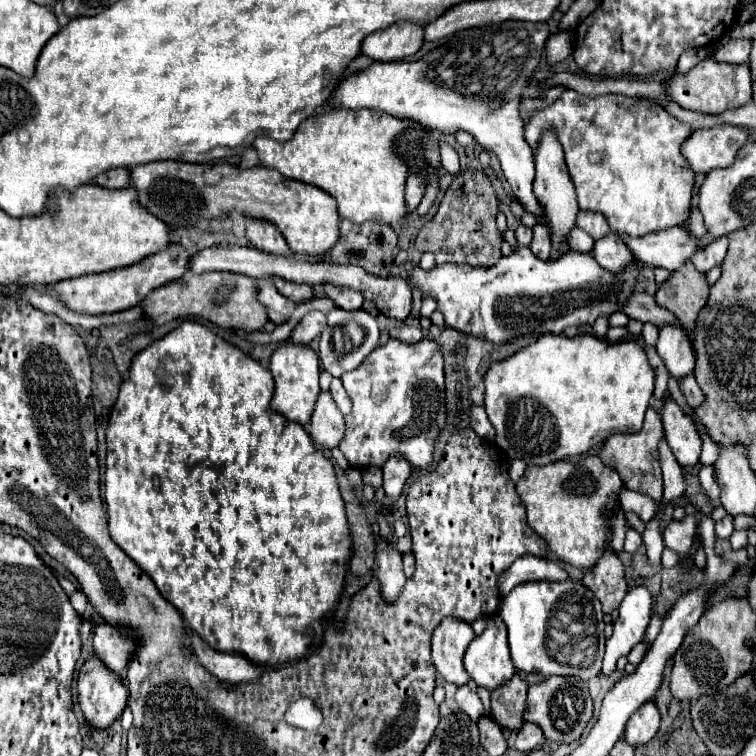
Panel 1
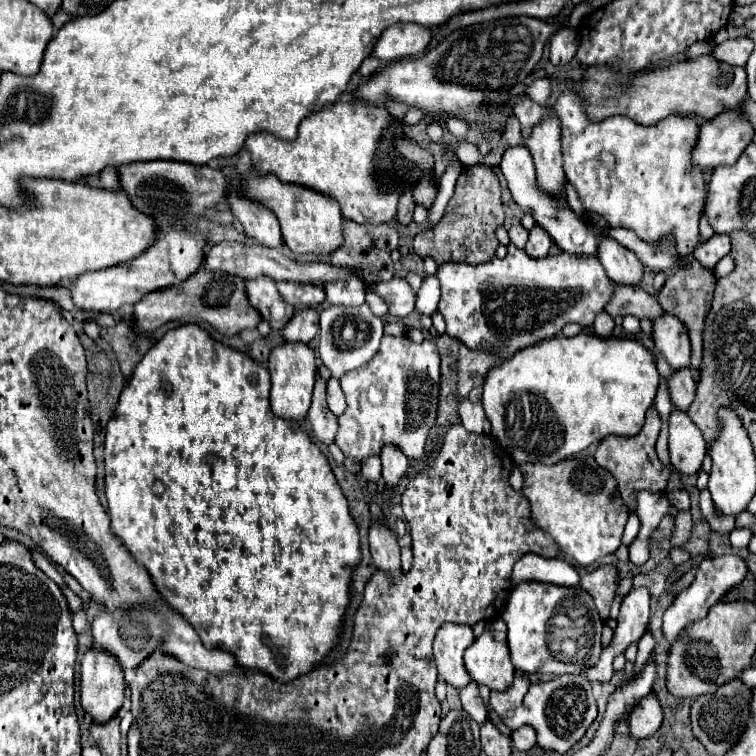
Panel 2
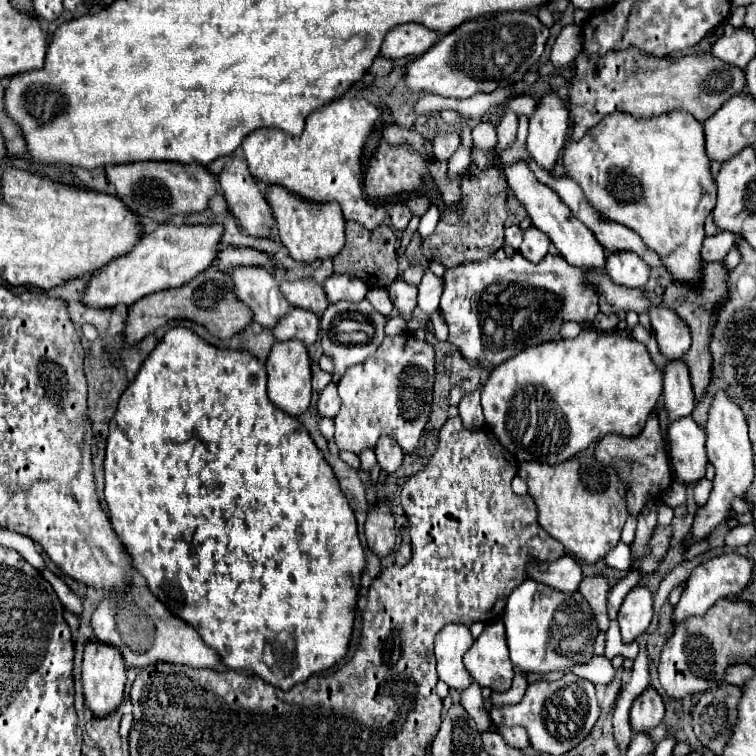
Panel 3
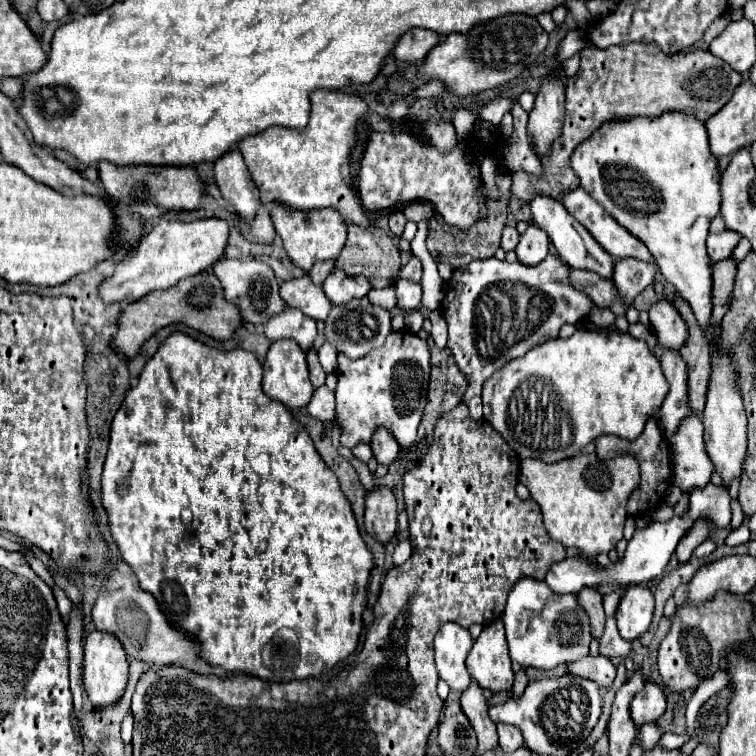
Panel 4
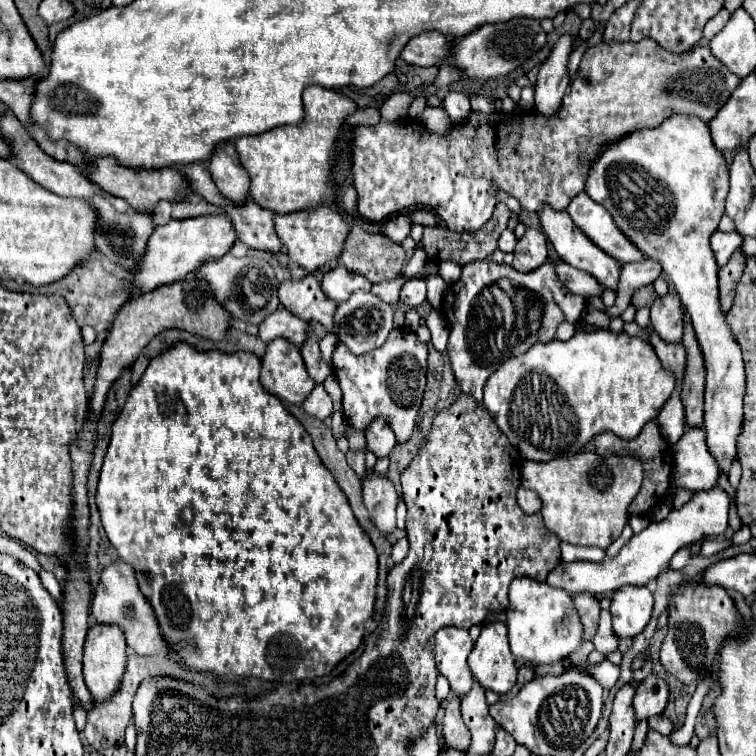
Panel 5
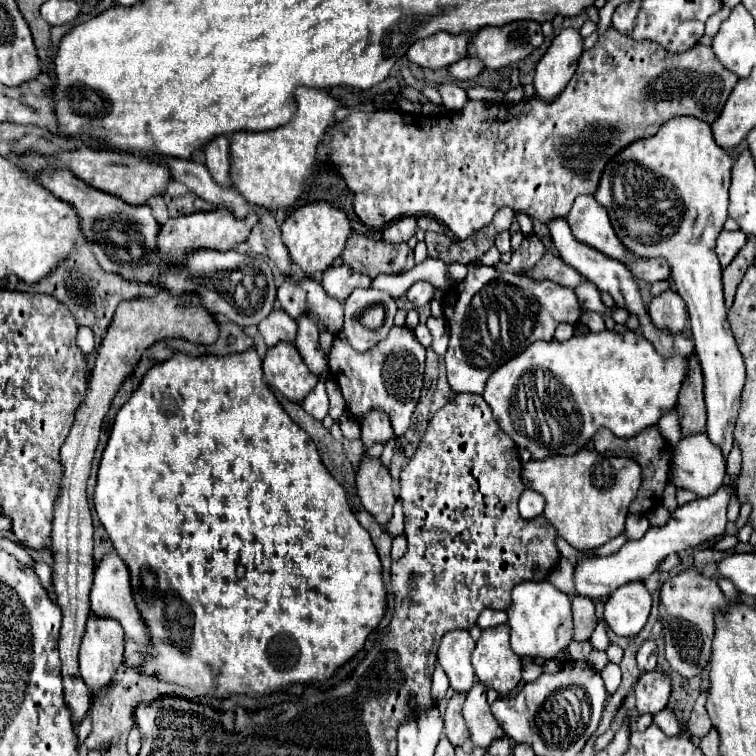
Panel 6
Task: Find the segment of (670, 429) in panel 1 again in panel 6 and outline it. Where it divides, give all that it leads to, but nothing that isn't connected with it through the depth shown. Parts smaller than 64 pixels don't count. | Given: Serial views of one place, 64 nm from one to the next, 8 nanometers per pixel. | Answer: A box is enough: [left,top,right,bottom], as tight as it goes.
[670,436,726,498]

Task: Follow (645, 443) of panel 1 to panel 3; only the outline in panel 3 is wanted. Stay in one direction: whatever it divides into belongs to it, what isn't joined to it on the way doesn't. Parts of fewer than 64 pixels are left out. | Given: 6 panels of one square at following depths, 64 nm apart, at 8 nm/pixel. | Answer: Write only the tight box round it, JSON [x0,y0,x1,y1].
[596,414,672,516]

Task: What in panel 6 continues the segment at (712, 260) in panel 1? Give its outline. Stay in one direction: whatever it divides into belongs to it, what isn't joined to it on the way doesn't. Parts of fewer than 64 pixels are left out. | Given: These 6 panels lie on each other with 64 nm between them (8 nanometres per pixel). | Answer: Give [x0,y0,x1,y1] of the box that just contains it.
[716,230,746,268]

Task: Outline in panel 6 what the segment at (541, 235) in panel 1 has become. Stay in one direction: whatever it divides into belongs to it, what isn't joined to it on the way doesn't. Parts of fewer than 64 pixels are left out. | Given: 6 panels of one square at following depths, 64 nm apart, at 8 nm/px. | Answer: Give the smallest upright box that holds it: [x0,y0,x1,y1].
[506,236,544,272]

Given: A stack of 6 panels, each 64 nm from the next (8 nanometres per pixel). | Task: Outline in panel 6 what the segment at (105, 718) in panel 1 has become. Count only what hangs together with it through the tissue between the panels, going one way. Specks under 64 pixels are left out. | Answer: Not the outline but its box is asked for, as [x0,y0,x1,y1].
[78,614,124,692]

